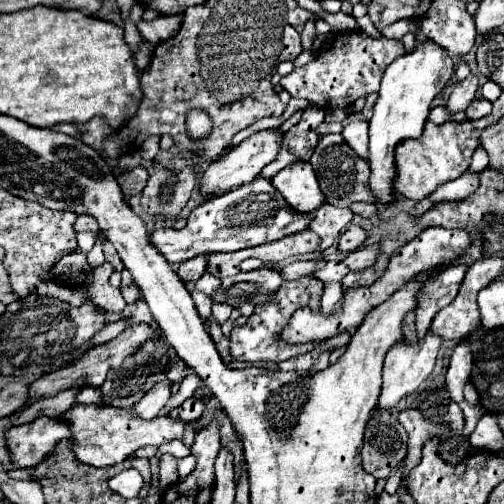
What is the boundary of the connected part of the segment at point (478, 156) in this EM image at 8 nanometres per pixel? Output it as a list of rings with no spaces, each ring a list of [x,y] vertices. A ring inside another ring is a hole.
[[[479,146],[479,148],[475,150],[475,154],[473,154],[473,160],[471,160],[471,166],[469,166],[469,170],[473,170],[473,172],[483,172],[487,166],[489,166],[487,152],[485,152],[485,150]]]

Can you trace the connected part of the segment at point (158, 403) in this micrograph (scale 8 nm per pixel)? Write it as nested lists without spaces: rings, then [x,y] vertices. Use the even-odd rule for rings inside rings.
[[[169,380],[157,382],[157,384],[137,402],[137,406],[135,406],[131,412],[133,412],[135,416],[139,416],[139,418],[151,420],[151,418],[155,418],[157,412],[165,406],[165,402],[169,400],[169,396],[171,396],[171,382],[169,382]]]

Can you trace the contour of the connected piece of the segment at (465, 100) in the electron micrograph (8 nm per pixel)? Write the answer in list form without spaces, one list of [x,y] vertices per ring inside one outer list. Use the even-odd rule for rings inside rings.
[[[469,74],[469,78],[465,78],[463,82],[455,84],[451,98],[449,98],[449,104],[447,104],[449,112],[455,114],[459,110],[465,110],[473,102],[473,98],[477,96],[477,90],[479,90],[479,80],[473,74]]]

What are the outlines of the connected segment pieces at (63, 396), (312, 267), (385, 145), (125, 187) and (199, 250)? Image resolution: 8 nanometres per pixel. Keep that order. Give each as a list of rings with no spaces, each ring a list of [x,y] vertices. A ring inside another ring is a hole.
[[[63,390],[53,398],[41,398],[41,400],[29,404],[27,408],[23,408],[21,412],[17,412],[17,416],[13,418],[13,424],[29,424],[39,416],[59,418],[63,412],[67,412],[73,406],[77,394],[79,394],[79,390]]]
[[[307,260],[307,262],[291,262],[283,266],[283,280],[297,280],[307,274],[315,274],[315,270],[323,268],[325,264],[321,260]]]
[[[431,40],[425,44],[419,42],[411,54],[401,56],[387,66],[381,80],[379,98],[375,102],[375,112],[369,122],[369,190],[373,192],[377,202],[391,204],[399,198],[393,186],[393,180],[397,178],[395,148],[399,142],[407,138],[419,138],[423,134],[423,126],[431,110],[429,106],[433,98],[445,88],[447,80],[453,74],[453,66],[455,64],[449,58],[447,50]]]
[[[137,166],[137,168],[129,170],[127,174],[125,174],[125,172],[123,172],[123,174],[119,174],[117,182],[119,182],[119,186],[121,186],[121,190],[123,190],[125,198],[135,196],[135,194],[141,194],[143,186],[147,184],[147,170],[145,170],[145,168],[141,168],[141,166]]]
[[[259,176],[255,182],[249,182],[247,186],[239,186],[237,190],[231,190],[223,196],[209,198],[207,202],[199,204],[189,214],[189,222],[183,230],[175,230],[175,228],[155,230],[151,234],[151,242],[171,264],[175,264],[195,256],[207,256],[217,252],[237,252],[243,248],[281,240],[285,236],[291,236],[309,228],[311,218],[313,216],[303,216],[291,210],[291,206],[283,202],[275,186],[271,186],[271,180],[265,176]]]

